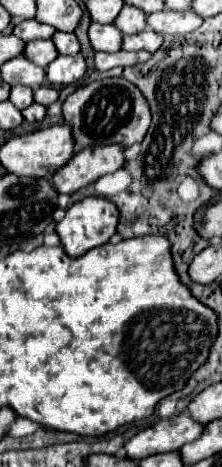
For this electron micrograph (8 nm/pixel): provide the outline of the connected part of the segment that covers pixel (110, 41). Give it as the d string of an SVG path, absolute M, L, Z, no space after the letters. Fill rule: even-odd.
M91 24L89 26L89 40L93 50L103 50L103 52L117 52L121 50L123 44L123 34L115 24Z

